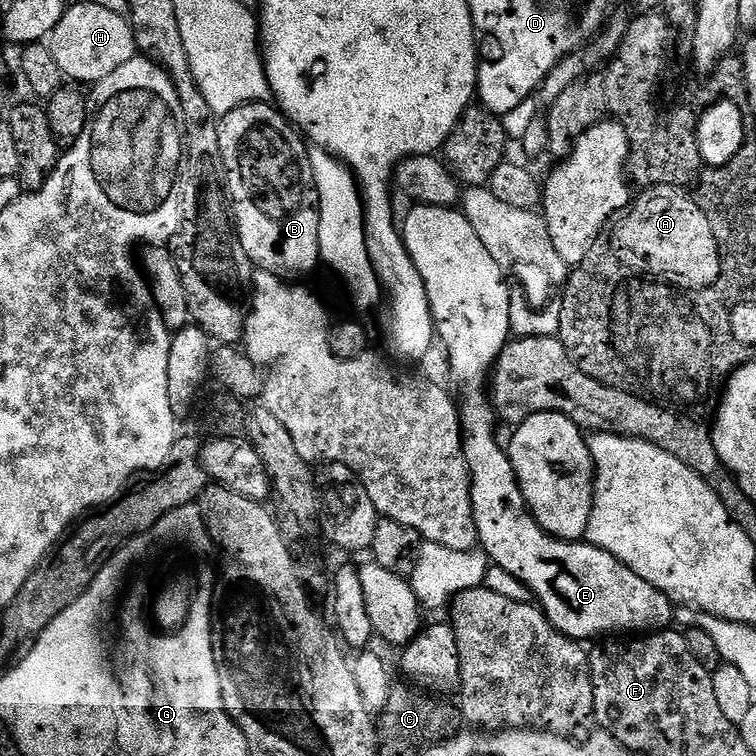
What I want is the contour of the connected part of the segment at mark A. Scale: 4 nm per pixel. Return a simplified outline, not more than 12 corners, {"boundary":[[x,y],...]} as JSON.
{"boundary":[[682,188],[631,201],[610,245],[633,273],[720,276],[710,218]]}

